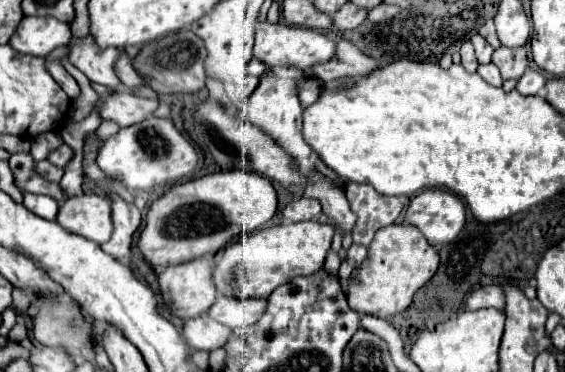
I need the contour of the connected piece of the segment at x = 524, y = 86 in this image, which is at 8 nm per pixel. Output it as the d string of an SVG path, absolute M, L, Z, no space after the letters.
M527 69L517 83L517 91L521 95L537 95L545 85L545 75L537 69Z

